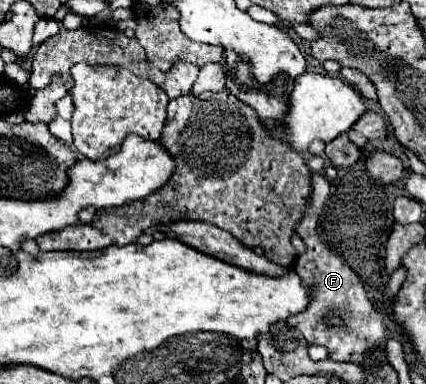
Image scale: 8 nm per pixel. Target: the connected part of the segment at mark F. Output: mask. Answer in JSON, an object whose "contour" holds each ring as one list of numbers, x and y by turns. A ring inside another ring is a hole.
{"contour":[[312,174,310,208,306,216,300,220,300,224,296,226,298,236,306,242,306,252,300,254,294,264,294,270,298,270,298,276,304,288,310,290,310,304,306,310,298,312,298,316,290,316,288,324,298,328,310,344,326,346,330,350,332,360,360,364,362,360,368,358,368,350,384,346,388,338,388,330,386,330,382,316,376,312,376,308,368,300,364,284,354,274,354,270,340,256,336,256,324,242,320,242,316,234,316,220,318,220,318,214,322,212,324,200,328,198,328,192,330,192,330,184,326,176],[328,312,338,312,340,318,344,320,344,326,326,324]]}

